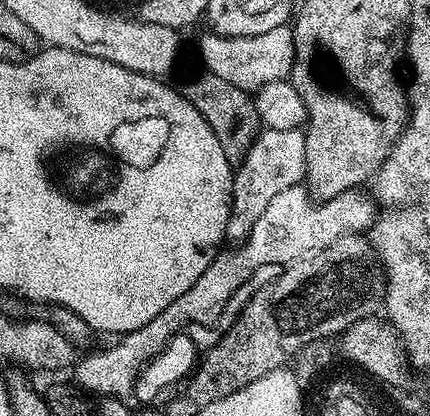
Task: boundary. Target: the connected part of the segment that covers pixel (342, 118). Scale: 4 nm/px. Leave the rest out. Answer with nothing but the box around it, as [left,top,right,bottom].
[291,31,390,201]

